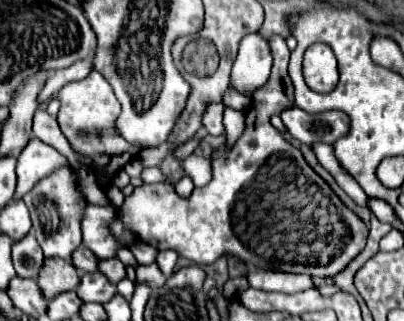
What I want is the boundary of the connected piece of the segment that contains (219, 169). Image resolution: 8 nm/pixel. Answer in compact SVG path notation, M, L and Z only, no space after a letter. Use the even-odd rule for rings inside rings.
M273 36L269 44L273 52L271 76L253 94L253 104L247 112L245 132L241 138L235 142L229 154L225 154L223 148L213 154L213 180L203 188L195 188L191 198L177 196L175 188L169 184L143 184L135 188L131 196L126 196L118 211L118 219L126 228L133 230L139 240L147 244L151 242L159 250L177 250L181 258L187 258L199 266L231 254L237 260L263 270L329 278L341 272L363 250L367 226L357 214L343 206L333 190L309 168L299 146L287 142L269 122L271 116L279 116L281 110L285 110L285 92L289 92L289 108L295 105L294 87L287 71L289 48L281 36Z

